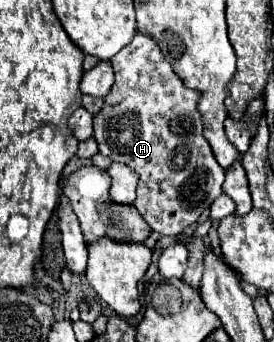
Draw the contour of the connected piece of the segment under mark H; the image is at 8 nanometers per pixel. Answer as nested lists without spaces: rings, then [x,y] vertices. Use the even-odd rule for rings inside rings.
[[[136,33],[134,39],[110,59],[116,81],[106,95],[104,109],[94,117],[94,137],[100,153],[126,163],[140,175],[134,207],[152,231],[178,235],[196,223],[204,209],[222,193],[224,169],[216,163],[210,143],[204,139],[198,111],[200,93],[188,89],[164,59],[158,43]],[[186,147],[186,165],[176,169],[176,149]]]

